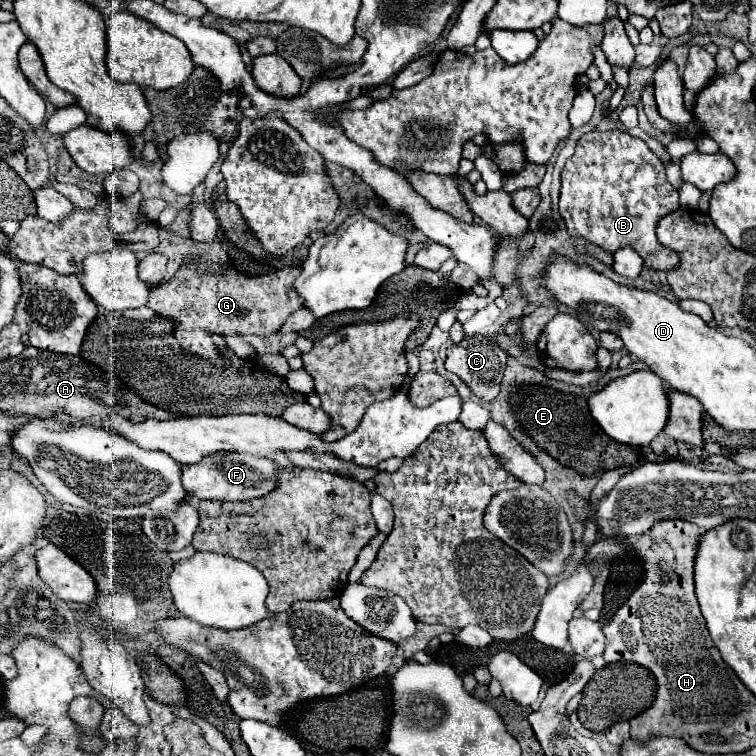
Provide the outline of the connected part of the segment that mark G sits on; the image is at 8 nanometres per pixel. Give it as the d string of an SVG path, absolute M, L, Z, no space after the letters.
M187 259L187 265L181 267L167 285L151 289L147 307L179 325L175 329L175 337L187 351L203 359L211 359L217 365L225 365L227 361L217 355L215 343L209 339L209 335L269 335L279 331L287 317L295 313L303 303L303 299L299 299L299 295L293 291L293 283L299 277L299 271L301 267L283 267L271 275L245 277L227 265L225 277L221 277L209 275L209 265L205 261L195 263Z

